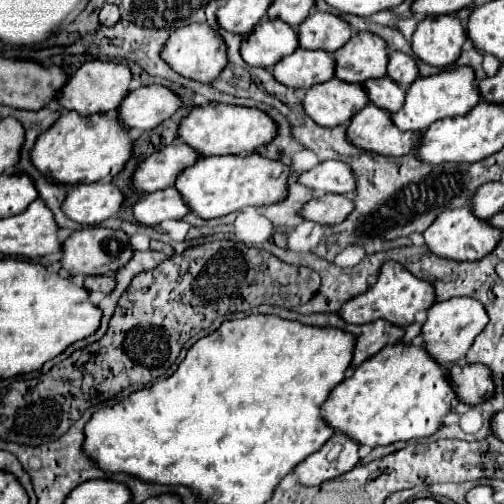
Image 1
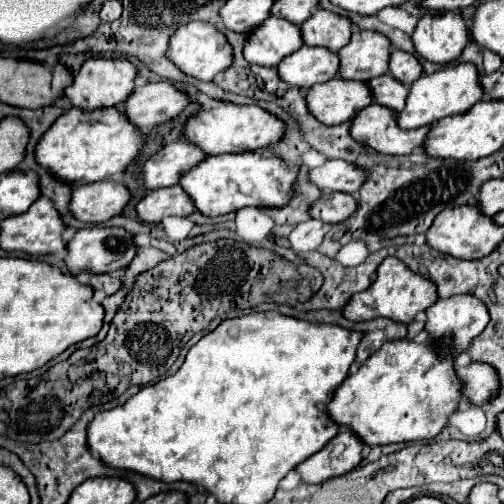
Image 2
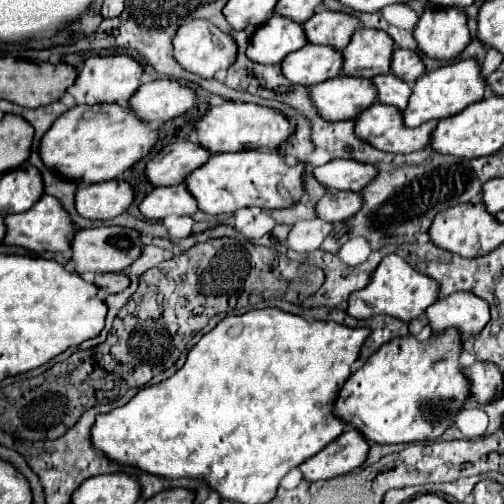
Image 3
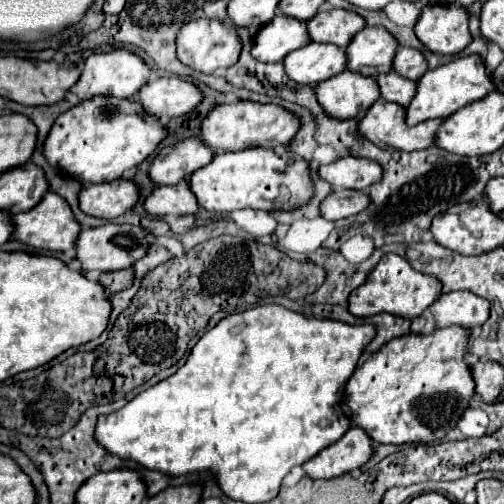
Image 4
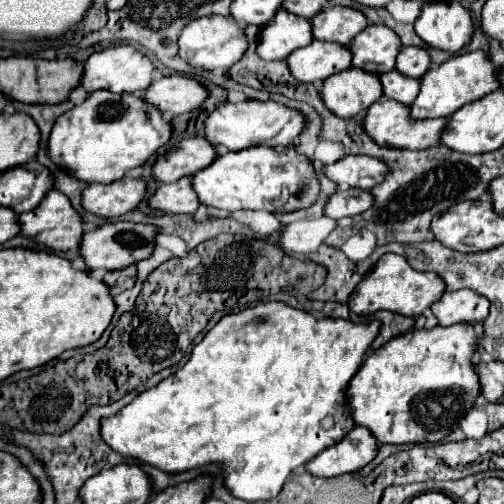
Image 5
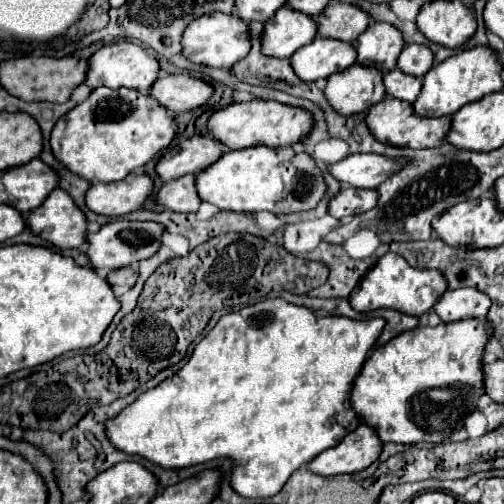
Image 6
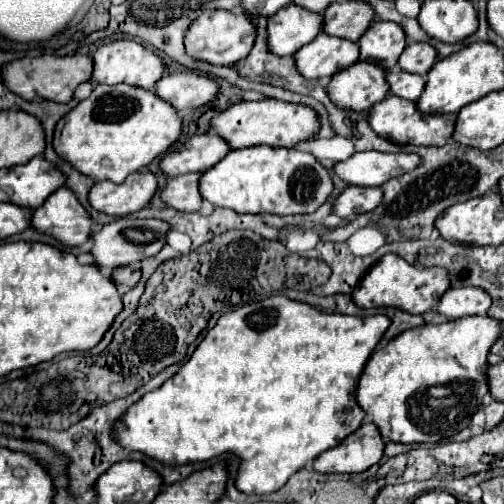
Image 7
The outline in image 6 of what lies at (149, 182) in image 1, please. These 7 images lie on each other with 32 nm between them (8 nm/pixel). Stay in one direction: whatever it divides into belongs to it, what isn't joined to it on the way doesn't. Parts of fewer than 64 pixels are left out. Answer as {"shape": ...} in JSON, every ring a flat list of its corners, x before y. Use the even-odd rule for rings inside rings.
{"shape":[[192,136,188,140,182,140,178,150,170,148,160,156,156,174,164,182,176,180,186,174,198,174,214,164,222,156,222,152,224,146,210,136]]}

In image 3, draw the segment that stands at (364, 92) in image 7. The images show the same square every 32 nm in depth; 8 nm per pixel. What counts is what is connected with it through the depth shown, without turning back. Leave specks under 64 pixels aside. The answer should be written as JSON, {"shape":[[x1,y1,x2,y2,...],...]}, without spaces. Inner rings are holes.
{"shape":[[336,76,310,88,310,100,326,122,354,120,376,100,376,88,370,80]]}

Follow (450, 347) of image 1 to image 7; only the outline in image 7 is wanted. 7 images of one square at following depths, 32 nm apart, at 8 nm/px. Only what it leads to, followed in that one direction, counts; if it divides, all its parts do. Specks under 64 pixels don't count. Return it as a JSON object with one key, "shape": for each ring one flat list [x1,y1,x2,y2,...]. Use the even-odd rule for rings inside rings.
{"shape":[[464,286,448,290,438,302,436,310,446,318,464,318,464,316,484,316,490,308,492,300,482,288]]}

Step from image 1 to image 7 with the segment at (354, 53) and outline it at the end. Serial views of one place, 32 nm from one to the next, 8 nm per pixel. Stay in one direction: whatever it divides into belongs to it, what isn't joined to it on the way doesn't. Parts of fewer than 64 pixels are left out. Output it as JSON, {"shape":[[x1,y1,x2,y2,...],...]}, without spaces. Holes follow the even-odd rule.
{"shape":[[374,20,370,28,360,36,360,60,374,62,384,70,392,70,406,46,406,36,402,28,394,22]]}

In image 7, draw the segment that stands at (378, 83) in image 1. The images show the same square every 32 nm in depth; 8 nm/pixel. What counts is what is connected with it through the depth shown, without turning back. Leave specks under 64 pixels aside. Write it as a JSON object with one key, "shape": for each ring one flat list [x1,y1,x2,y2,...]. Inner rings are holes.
{"shape":[[400,68,390,70,386,74,386,82,390,86,390,94,412,100,412,102,416,102,420,98,422,88,424,88,424,78,422,76,408,74,408,72,400,70]]}

